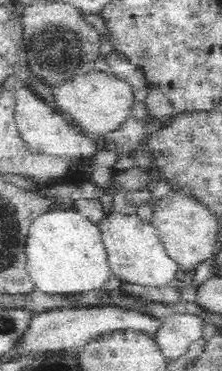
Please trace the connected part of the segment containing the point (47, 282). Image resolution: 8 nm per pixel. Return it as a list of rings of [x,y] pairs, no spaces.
[[[75,208],[48,210],[33,219],[25,243],[26,261],[24,267],[33,284],[39,290],[49,293],[72,293],[103,287],[111,278],[112,270],[102,243],[98,224],[92,223]]]

